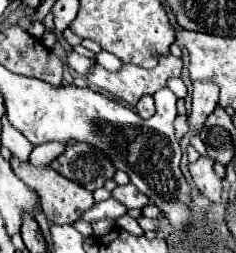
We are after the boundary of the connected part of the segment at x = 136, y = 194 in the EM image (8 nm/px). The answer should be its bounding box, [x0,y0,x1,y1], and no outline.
[112,183,148,209]

